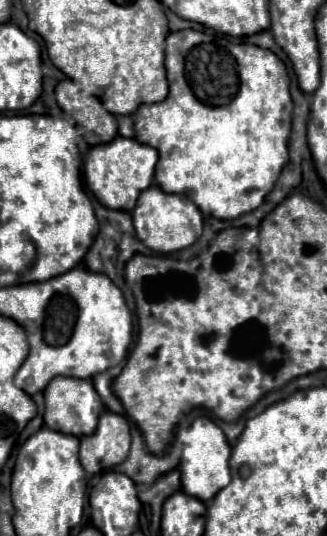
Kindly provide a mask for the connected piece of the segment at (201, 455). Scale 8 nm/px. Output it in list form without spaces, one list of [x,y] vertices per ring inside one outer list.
[[[197,418],[188,428],[188,432],[176,433],[176,438],[181,439],[181,484],[183,492],[189,496],[197,496],[201,502],[209,502],[221,488],[225,488],[231,482],[229,472],[229,456],[231,446],[227,444],[225,434],[221,428],[217,428],[209,418]]]

